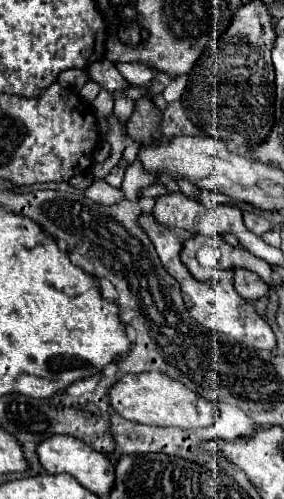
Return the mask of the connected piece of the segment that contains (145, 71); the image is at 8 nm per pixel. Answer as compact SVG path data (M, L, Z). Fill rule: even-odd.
M116 64L116 68L120 70L120 74L134 86L140 84L148 84L154 78L154 70L144 66L144 64Z

